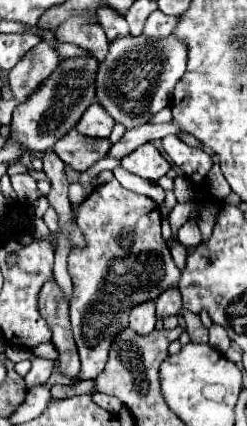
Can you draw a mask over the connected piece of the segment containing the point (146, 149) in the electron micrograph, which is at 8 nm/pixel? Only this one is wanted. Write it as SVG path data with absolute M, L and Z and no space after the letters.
M145 143L139 149L135 149L135 153L123 157L121 167L149 181L157 181L161 175L165 175L171 169L169 161L157 151L153 143Z

